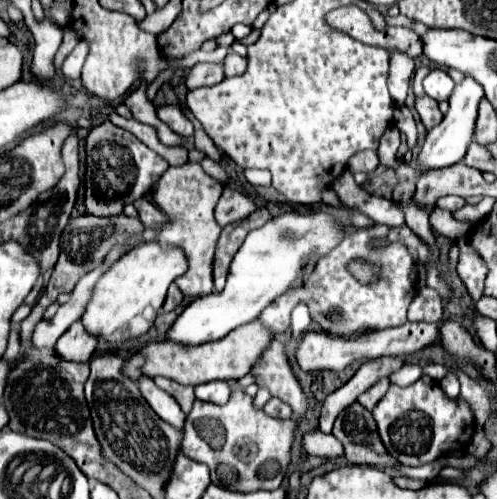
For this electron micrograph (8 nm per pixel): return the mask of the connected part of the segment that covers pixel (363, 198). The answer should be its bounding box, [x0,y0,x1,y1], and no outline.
[333,170,405,226]

